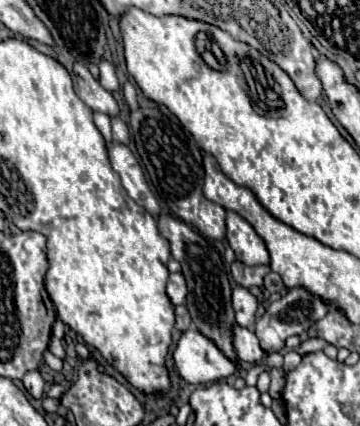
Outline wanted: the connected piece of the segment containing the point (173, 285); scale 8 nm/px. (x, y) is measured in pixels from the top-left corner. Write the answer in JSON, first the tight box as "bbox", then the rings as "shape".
{"bbox":[167,273,187,305],"shape":[[[171,273],[169,281],[167,281],[167,297],[171,299],[173,305],[181,305],[185,301],[187,295],[187,287],[185,287],[185,279],[181,273]]]}

